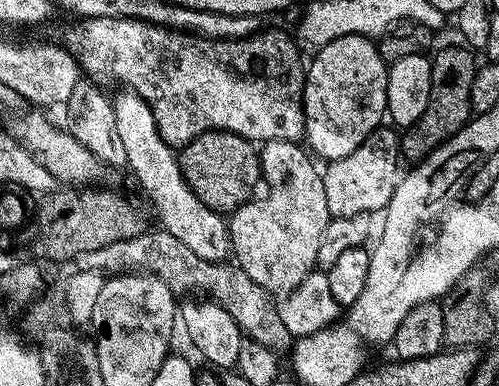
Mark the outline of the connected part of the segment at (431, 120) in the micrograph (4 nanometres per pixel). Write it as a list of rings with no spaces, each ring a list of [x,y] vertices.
[[[464,45],[445,46],[437,55],[432,55],[431,61],[431,100],[427,100],[427,108],[423,116],[414,126],[408,127],[400,135],[399,150],[402,155],[410,158],[410,163],[416,164],[422,162],[433,150],[445,145],[445,142],[451,136],[455,136],[469,121],[474,113],[471,104],[471,80],[475,80],[478,59],[475,57],[472,49]]]

